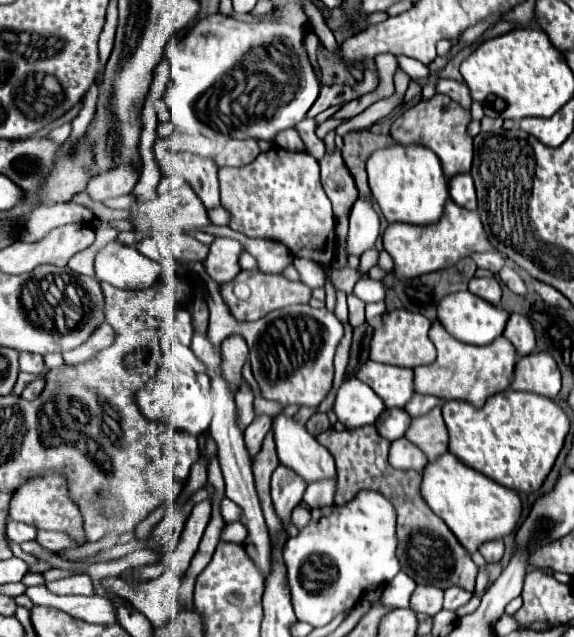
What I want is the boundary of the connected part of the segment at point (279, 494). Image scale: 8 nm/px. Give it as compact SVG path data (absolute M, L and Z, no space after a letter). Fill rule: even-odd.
M278 465L272 473L272 503L282 521L282 527L290 519L292 509L303 499L308 483L300 479L290 467Z

